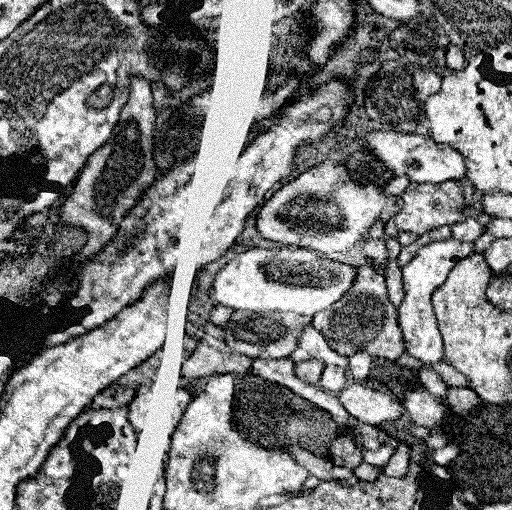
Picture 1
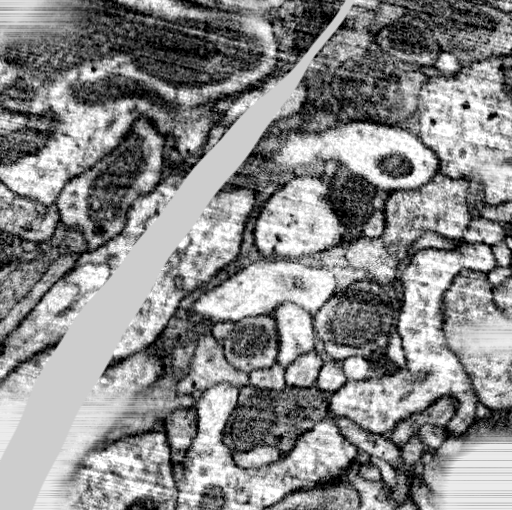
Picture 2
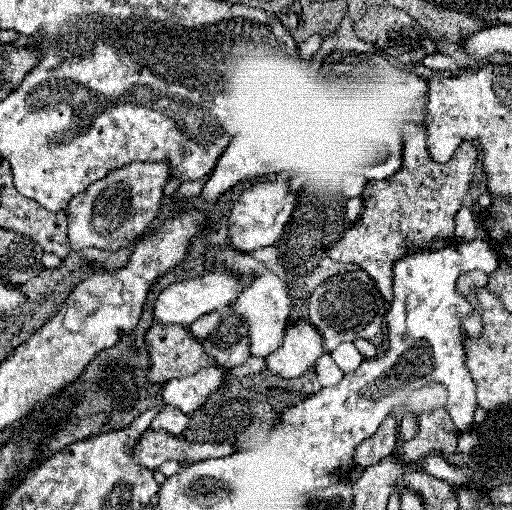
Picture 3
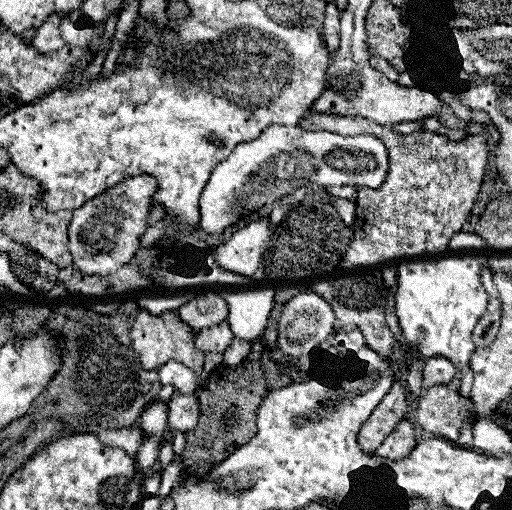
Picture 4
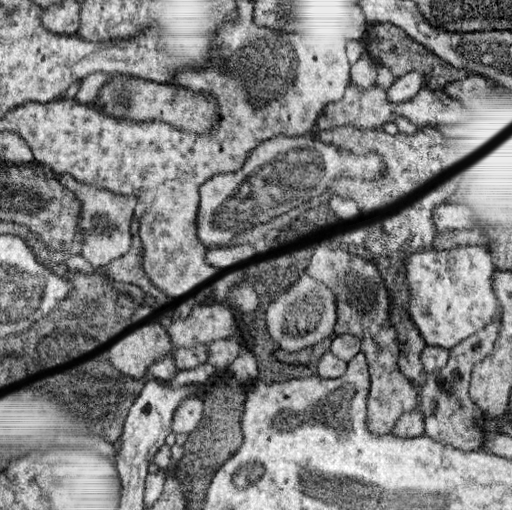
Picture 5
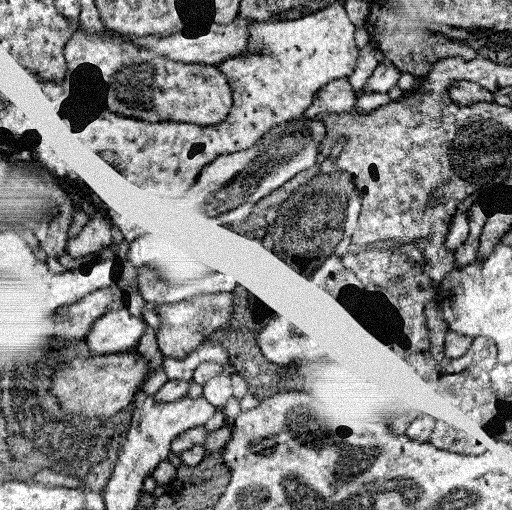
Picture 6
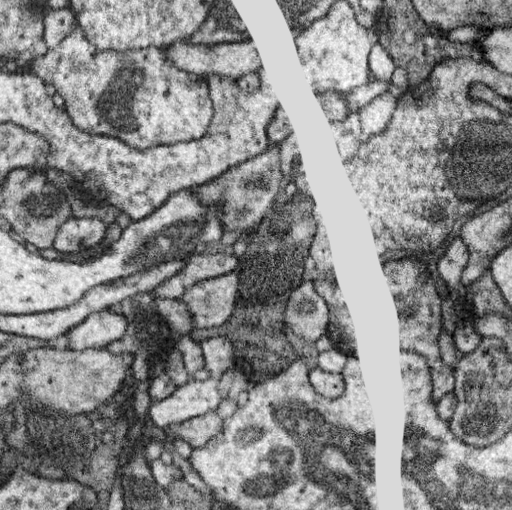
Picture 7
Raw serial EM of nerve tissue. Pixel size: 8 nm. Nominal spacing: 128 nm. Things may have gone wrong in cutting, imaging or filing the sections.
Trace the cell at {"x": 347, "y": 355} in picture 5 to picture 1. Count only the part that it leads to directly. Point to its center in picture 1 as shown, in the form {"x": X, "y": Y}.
{"x": 360, "y": 366}

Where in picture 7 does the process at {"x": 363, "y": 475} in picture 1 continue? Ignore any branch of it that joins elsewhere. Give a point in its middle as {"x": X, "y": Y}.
{"x": 445, "y": 407}

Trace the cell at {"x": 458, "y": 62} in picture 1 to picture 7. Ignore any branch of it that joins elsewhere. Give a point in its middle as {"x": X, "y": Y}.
{"x": 355, "y": 100}

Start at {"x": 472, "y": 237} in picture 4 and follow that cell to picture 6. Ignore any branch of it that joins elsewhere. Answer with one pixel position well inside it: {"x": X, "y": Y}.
{"x": 459, "y": 233}

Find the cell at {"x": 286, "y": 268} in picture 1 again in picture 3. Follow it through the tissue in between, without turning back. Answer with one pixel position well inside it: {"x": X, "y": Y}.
{"x": 180, "y": 305}

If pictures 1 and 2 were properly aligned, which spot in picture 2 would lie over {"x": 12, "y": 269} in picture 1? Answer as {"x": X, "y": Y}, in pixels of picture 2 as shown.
{"x": 16, "y": 263}

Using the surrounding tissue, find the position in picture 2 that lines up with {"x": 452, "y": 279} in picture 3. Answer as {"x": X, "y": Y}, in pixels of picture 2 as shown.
{"x": 466, "y": 288}

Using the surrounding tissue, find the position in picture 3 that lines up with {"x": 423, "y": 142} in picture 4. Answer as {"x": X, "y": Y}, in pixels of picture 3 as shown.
{"x": 422, "y": 130}

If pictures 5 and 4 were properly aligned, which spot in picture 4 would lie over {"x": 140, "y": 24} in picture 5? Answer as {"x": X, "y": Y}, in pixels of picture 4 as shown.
{"x": 137, "y": 24}

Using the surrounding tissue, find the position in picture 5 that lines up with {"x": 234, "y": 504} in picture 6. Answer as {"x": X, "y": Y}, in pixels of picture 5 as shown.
{"x": 240, "y": 480}

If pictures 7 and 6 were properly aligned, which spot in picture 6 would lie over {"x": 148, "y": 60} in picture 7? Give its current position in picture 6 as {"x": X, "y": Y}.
{"x": 171, "y": 48}

